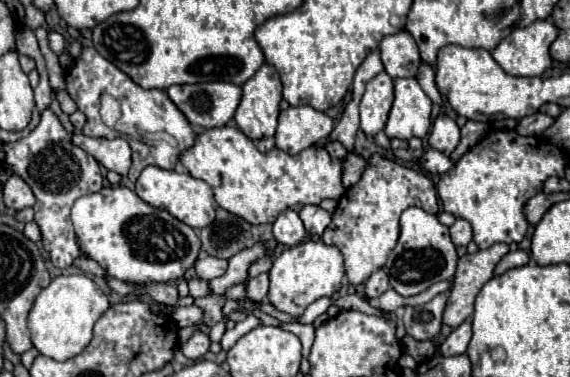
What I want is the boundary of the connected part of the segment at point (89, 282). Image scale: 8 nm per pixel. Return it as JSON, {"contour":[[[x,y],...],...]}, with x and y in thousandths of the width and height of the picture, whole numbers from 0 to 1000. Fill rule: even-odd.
{"contour":[[[149,724],[96,735],[61,793],[51,830],[51,878],[58,920],[96,958],[118,958],[139,942],[163,894],[163,862],[191,820],[191,793],[177,761]]]}

